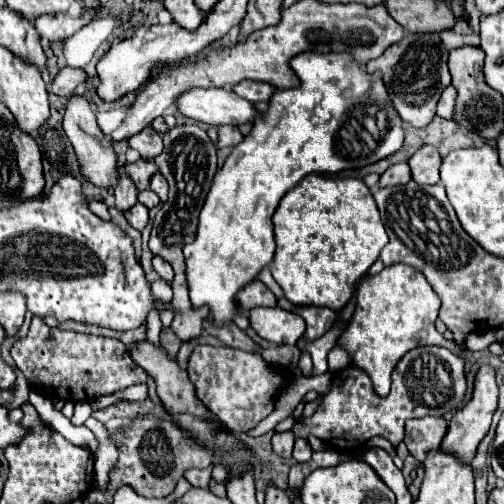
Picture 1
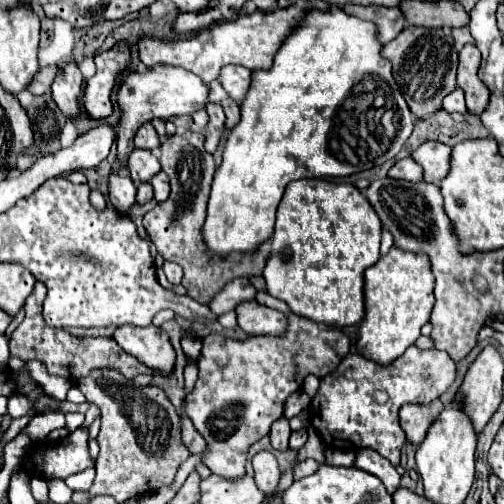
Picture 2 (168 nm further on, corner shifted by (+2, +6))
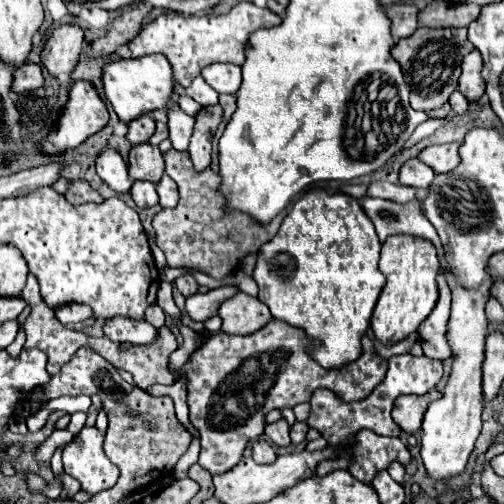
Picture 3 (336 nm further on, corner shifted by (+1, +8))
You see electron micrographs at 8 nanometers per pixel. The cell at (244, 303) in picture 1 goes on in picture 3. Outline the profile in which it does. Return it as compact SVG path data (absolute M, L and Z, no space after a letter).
M233 286L209 290L205 294L193 294L185 300L185 314L195 322L205 322L207 318L215 316L221 302L231 298L233 294L237 294L237 288L233 288Z

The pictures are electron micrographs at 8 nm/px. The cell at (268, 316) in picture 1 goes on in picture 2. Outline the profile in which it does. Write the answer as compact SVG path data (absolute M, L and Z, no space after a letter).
M256 300L242 302L236 308L236 314L238 314L238 326L252 336L258 336L258 334L280 336L288 326L288 318L282 312L268 308L264 304L258 304Z

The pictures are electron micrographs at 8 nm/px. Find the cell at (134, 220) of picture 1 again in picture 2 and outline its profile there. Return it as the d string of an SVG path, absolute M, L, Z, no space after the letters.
M110 174L110 192L108 192L108 198L110 198L112 206L120 214L130 216L130 210L136 204L136 186L134 186L132 178L120 176L120 174Z

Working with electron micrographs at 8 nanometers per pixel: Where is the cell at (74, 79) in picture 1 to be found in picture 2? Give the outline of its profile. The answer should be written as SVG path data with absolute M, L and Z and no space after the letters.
M46 66L46 68L42 68L42 70L36 74L36 78L34 78L34 82L30 84L28 90L30 90L32 94L46 94L58 74L60 74L60 66Z

